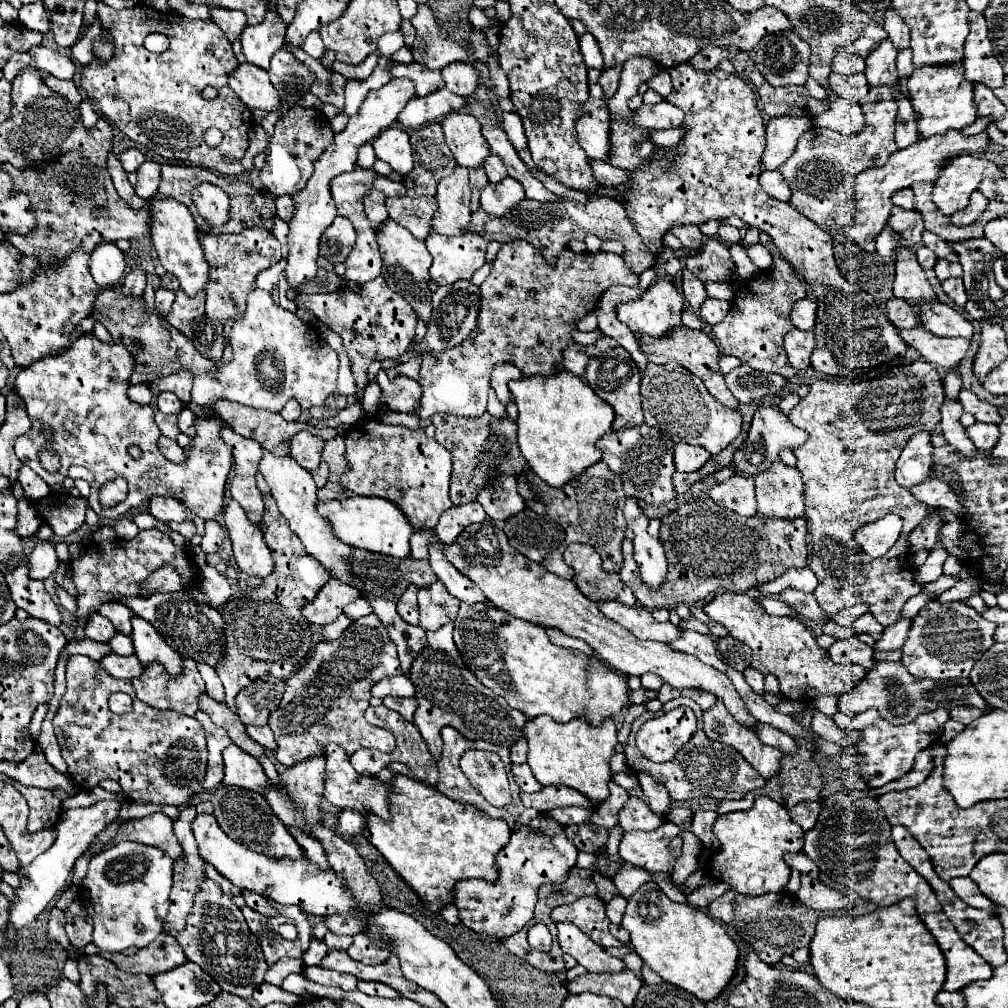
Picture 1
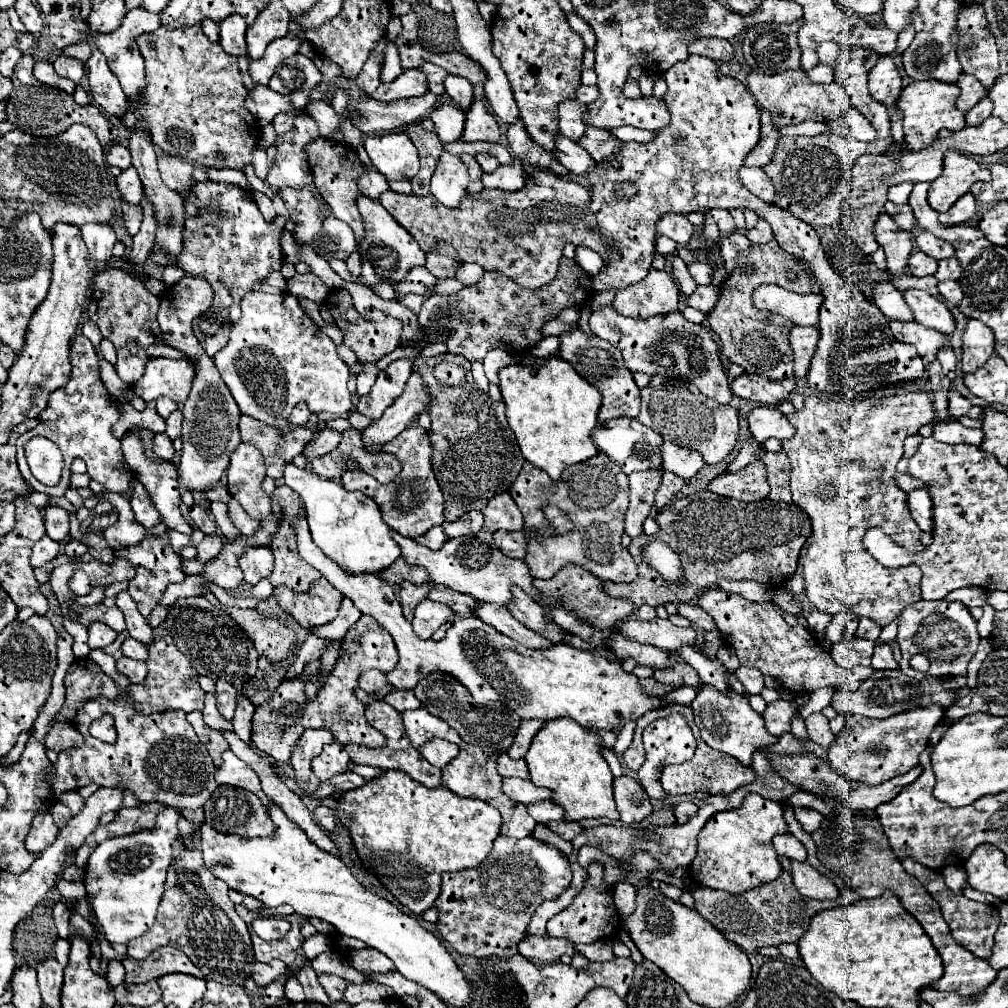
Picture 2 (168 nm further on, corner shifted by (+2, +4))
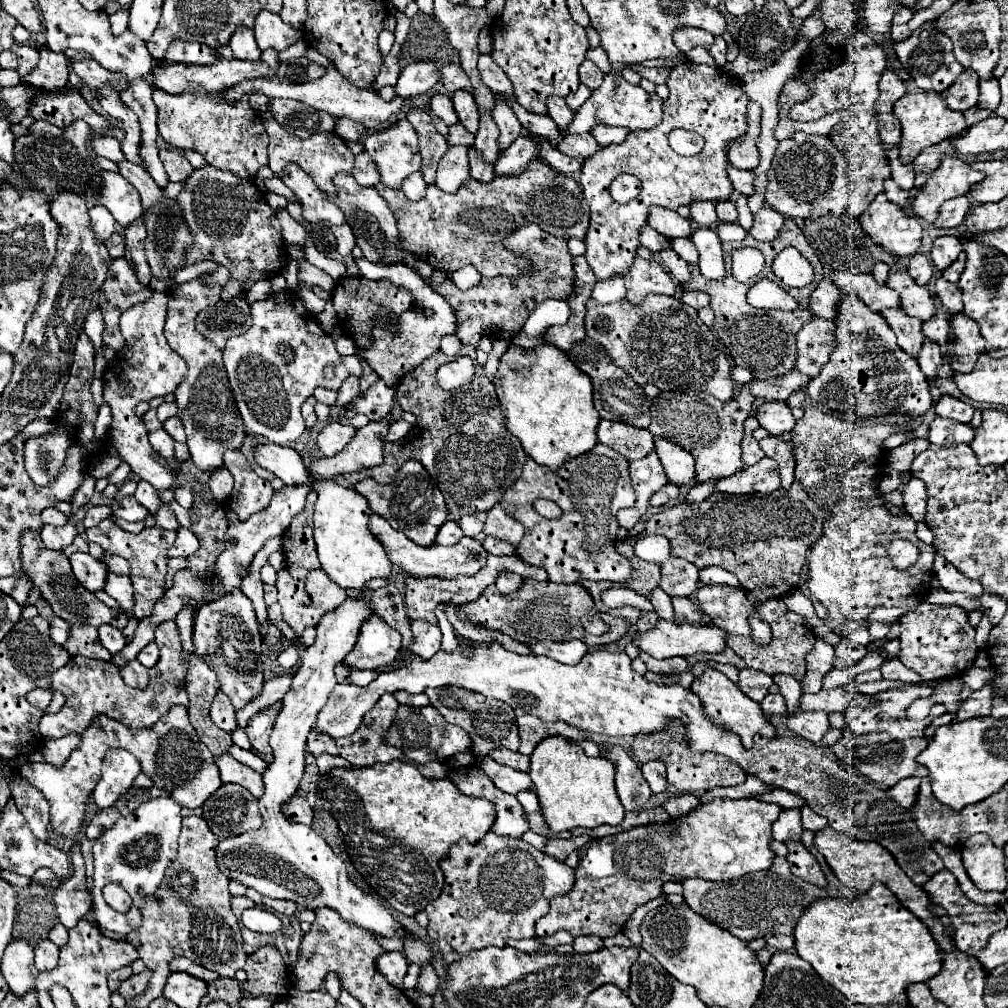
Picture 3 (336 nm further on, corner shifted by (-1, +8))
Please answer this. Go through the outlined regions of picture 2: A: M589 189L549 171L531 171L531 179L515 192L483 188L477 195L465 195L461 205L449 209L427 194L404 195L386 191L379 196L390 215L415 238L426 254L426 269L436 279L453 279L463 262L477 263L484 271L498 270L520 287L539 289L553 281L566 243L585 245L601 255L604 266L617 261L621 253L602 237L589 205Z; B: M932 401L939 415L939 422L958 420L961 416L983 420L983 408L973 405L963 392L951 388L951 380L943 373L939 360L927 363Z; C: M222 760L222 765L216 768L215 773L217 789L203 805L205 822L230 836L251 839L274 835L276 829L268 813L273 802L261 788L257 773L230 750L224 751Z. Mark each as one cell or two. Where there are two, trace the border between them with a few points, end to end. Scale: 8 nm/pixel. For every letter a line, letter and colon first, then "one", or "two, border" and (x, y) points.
A: two, border (426, 254), (438, 239), (442, 239), (448, 241), (457, 250), (457, 256), (462, 262)
B: two, border (950, 389), (946, 393), (946, 399), (952, 419)
C: two, border (218, 784), (224, 783), (245, 788), (252, 792), (267, 808)

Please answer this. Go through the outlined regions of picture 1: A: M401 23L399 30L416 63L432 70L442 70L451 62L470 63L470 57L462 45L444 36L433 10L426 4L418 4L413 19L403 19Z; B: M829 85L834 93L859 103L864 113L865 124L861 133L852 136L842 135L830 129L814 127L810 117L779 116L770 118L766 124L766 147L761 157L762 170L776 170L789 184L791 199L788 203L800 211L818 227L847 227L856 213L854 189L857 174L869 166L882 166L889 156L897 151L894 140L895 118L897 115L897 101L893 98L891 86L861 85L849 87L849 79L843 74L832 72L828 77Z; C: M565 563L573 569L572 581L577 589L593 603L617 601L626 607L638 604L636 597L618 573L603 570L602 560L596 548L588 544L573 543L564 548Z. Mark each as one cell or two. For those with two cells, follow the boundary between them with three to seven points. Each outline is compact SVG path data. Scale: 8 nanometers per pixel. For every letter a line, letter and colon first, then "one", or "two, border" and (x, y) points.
A: two, border (410, 20), (410, 24), (416, 32), (410, 48)
B: two, border (812, 125), (797, 140), (792, 153), (775, 169)
C: one

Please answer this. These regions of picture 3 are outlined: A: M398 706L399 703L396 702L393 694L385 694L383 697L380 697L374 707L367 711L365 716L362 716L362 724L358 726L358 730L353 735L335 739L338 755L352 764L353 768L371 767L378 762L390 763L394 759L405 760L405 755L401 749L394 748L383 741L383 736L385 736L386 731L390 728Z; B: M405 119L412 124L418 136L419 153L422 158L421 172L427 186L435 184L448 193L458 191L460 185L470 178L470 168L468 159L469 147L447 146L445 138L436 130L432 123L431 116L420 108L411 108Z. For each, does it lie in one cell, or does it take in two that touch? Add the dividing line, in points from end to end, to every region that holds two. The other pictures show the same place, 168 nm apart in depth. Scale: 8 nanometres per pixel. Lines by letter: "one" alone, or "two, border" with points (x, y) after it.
A: one
B: two, border (448, 147), (437, 163), (434, 175), (435, 183)

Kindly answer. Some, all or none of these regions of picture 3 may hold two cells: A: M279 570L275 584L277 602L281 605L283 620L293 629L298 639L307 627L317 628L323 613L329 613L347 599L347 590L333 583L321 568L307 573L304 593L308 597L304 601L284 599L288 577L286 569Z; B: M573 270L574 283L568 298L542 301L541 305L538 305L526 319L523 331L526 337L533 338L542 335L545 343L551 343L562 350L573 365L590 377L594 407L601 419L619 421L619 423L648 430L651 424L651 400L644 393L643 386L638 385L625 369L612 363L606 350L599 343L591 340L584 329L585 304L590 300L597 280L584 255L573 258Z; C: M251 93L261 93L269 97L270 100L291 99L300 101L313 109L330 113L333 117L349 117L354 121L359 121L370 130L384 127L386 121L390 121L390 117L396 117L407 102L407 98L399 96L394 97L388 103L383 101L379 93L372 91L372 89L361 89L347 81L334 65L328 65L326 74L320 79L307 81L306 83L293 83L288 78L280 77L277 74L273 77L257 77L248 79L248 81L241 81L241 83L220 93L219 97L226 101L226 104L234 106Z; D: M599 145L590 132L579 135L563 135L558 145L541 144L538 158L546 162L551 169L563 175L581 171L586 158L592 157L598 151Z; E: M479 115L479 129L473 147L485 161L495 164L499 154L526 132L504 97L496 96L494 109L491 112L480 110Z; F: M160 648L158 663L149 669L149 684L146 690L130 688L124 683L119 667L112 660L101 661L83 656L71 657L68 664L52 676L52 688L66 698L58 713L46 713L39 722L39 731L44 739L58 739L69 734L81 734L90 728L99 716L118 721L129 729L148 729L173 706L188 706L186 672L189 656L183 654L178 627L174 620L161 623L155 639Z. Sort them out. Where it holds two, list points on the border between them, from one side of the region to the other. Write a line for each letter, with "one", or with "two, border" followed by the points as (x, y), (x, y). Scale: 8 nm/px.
A: one
B: two, border (565, 300), (570, 311), (567, 321), (563, 324), (550, 326), (542, 335)
C: one
D: two, border (554, 148), (564, 154), (570, 156), (578, 155), (584, 159)
E: two, border (491, 111), (491, 116), (498, 129), (497, 147), (500, 152)
F: one

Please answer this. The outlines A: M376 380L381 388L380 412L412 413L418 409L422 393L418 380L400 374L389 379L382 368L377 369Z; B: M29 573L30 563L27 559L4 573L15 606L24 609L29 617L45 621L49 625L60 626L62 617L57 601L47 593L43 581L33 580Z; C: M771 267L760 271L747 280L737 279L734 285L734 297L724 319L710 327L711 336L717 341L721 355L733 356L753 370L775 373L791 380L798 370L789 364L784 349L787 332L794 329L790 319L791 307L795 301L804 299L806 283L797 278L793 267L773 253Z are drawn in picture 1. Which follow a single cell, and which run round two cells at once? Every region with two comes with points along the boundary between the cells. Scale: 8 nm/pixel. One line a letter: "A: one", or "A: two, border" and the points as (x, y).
A: one
B: one
C: one

